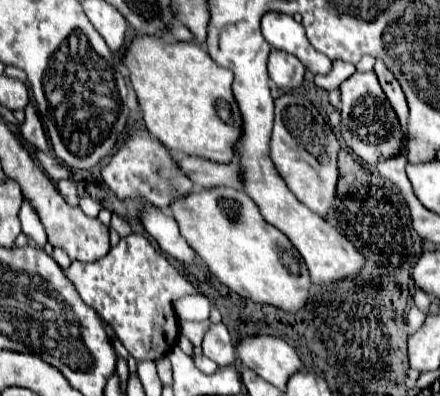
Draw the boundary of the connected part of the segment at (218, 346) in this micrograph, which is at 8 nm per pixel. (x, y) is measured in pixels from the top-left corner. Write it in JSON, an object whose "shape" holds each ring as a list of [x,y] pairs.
{"shape":[[[211,324],[211,328],[207,330],[205,338],[203,338],[203,354],[207,358],[211,358],[213,362],[217,362],[219,366],[235,366],[237,358],[235,358],[235,350],[231,344],[231,336],[225,324]]]}

